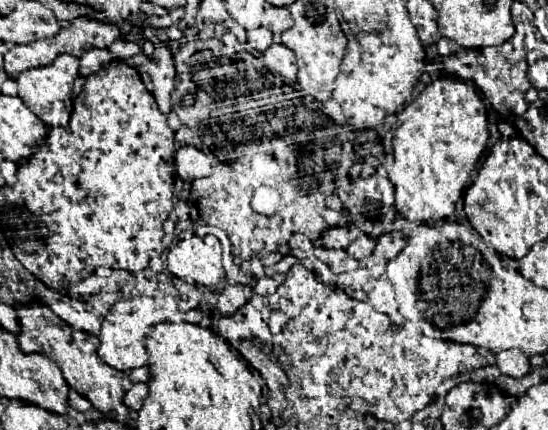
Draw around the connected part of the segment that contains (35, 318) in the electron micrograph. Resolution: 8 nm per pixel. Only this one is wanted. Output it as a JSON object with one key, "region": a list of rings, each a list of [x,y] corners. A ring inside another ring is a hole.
{"region":[[[47,304],[21,306],[21,308],[17,308],[17,316],[19,316],[19,334],[17,334],[19,348],[25,354],[41,354],[41,356],[47,356],[49,360],[55,360],[55,364],[59,364],[69,388],[75,390],[81,398],[89,400],[95,410],[107,412],[107,410],[115,408],[123,400],[127,390],[133,386],[133,382],[129,378],[125,378],[121,372],[117,372],[115,368],[111,368],[99,360],[99,356],[97,356],[99,338],[97,336],[63,324],[49,310]]]}

